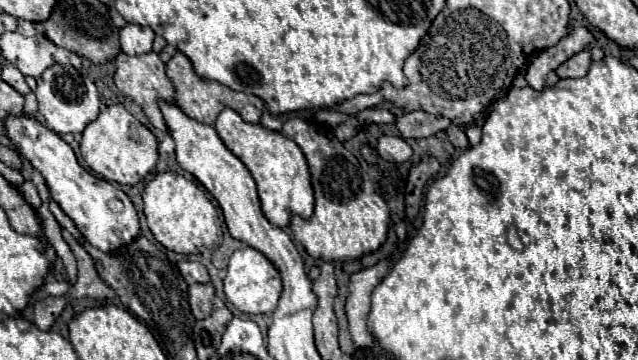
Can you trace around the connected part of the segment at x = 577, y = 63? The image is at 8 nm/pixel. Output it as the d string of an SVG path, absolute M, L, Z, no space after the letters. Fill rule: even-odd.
M582 50L582 52L574 54L570 60L566 60L566 62L556 70L556 74L558 74L560 78L582 78L582 76L588 72L590 62L592 62L590 50Z

